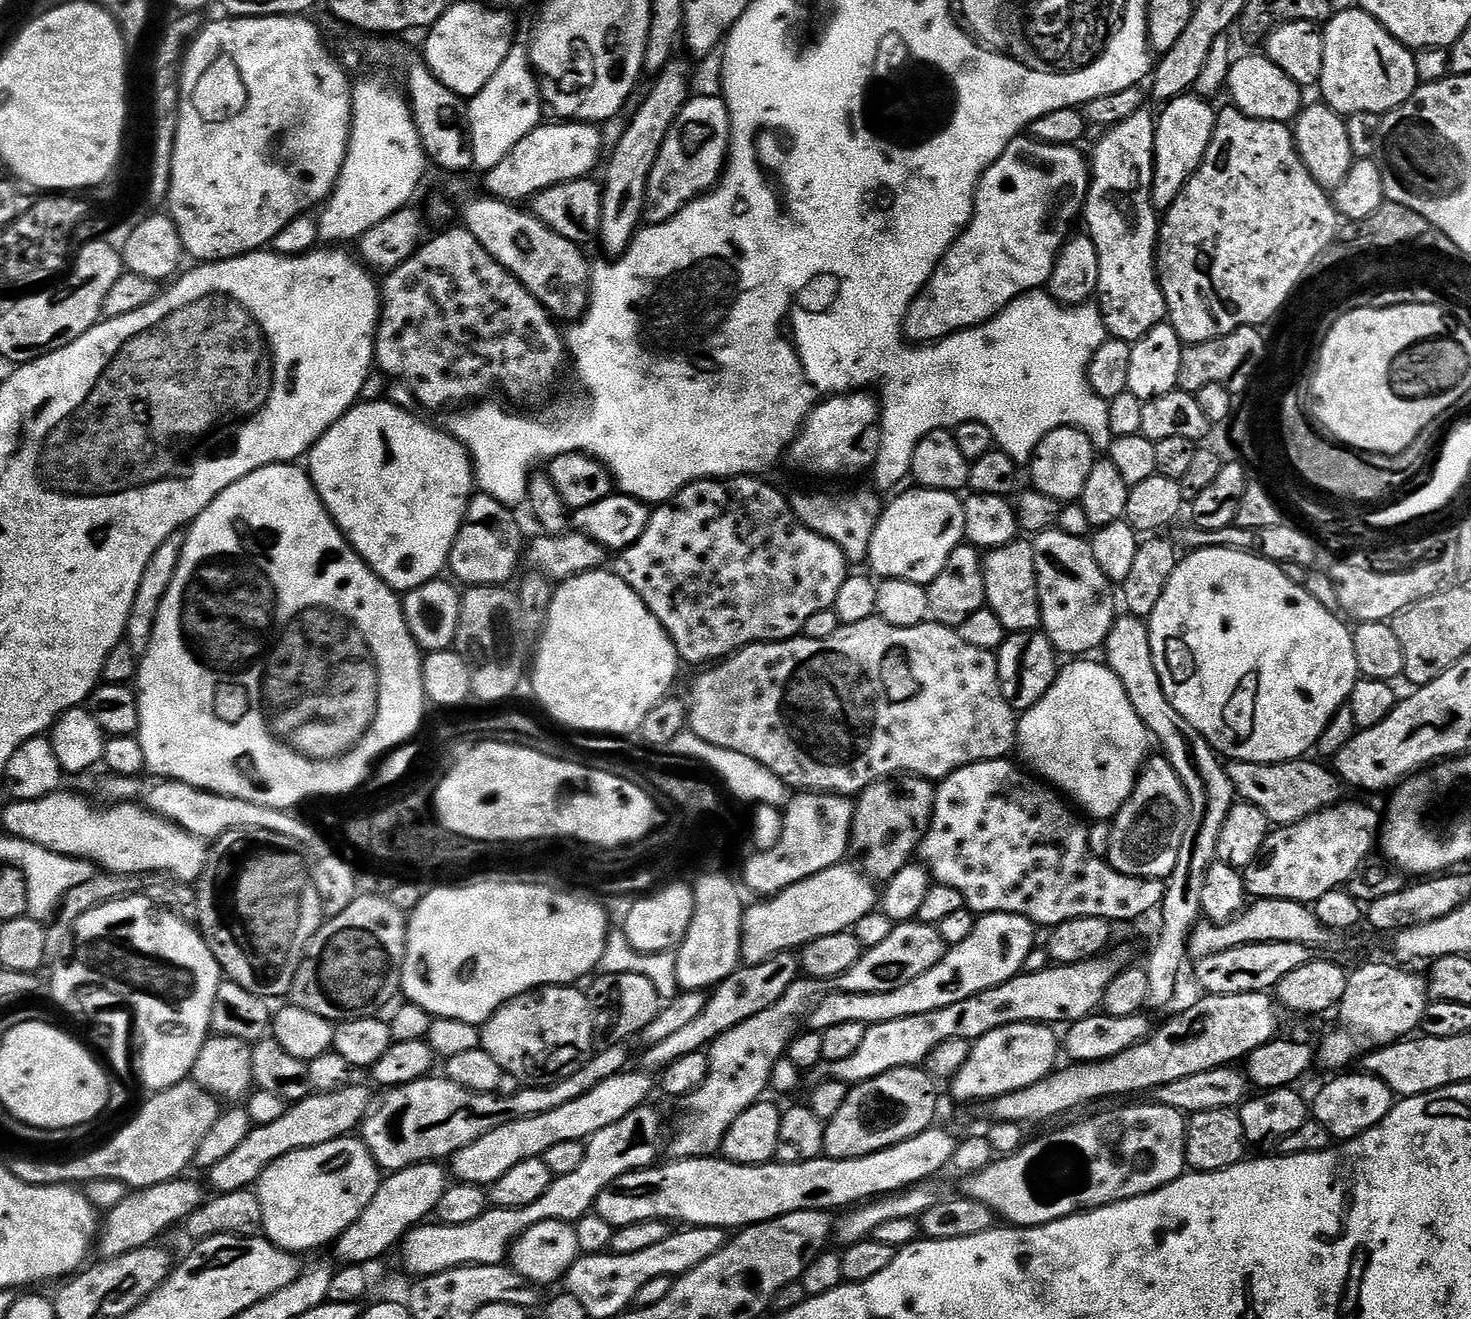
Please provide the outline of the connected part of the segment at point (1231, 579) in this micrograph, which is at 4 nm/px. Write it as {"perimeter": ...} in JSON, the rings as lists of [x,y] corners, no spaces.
{"perimeter":[[[1197,548],[1189,553],[1185,560],[1183,557],[1177,563],[1162,598],[1158,598],[1158,606],[1154,606],[1152,615],[1146,620],[1150,650],[1154,654],[1154,670],[1158,670],[1158,678],[1170,706],[1174,706],[1174,710],[1178,710],[1178,714],[1182,714],[1182,718],[1186,718],[1186,722],[1190,722],[1190,726],[1206,738],[1217,754],[1228,760],[1281,764],[1307,757],[1315,749],[1337,710],[1349,703],[1354,686],[1361,679],[1358,658],[1354,658],[1353,629],[1347,628],[1337,613],[1320,605],[1307,592],[1305,585],[1292,581],[1279,564],[1264,560],[1252,552],[1239,552],[1237,548]]]}

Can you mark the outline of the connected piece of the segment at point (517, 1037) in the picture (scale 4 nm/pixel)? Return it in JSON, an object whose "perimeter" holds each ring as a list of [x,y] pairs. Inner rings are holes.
{"perimeter":[[[545,986],[509,1000],[479,1029],[480,1047],[494,1058],[494,1062],[498,1062],[498,1066],[502,1066],[506,1076],[518,1078],[522,1086],[541,1088],[562,1078],[570,1078],[570,1074],[586,1066],[596,1048],[592,1001],[578,989],[576,986]]]}

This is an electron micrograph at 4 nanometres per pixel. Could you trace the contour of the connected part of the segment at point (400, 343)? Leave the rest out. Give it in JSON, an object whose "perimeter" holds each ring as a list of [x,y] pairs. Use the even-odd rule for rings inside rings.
{"perimeter":[[[457,226],[449,232],[442,233],[441,236],[434,237],[433,240],[432,237],[425,239],[411,258],[383,277],[380,326],[376,330],[375,367],[379,371],[381,368],[386,375],[393,376],[396,380],[404,379],[404,384],[412,391],[413,398],[428,408],[448,408],[451,404],[464,406],[469,402],[480,402],[491,397],[488,395],[498,391],[499,388],[516,400],[528,400],[531,396],[546,395],[555,386],[564,364],[566,368],[566,340],[556,327],[558,327],[557,321],[538,302],[538,298],[534,298],[534,294],[530,294],[530,290],[526,290],[526,286],[522,286],[518,278],[514,278],[514,274],[510,274],[502,265],[494,262],[494,258],[490,258],[490,254],[482,250],[474,234],[470,234],[463,226]]]}

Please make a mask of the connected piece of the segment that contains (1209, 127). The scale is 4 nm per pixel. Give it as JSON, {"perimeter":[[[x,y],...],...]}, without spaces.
{"perimeter":[[[1197,94],[1176,96],[1163,105],[1164,113],[1159,113],[1156,121],[1156,161],[1152,171],[1152,204],[1157,213],[1163,214],[1180,195],[1188,179],[1198,170],[1206,150],[1210,146],[1210,138],[1214,134],[1214,126],[1218,115],[1217,109],[1207,99]]]}

